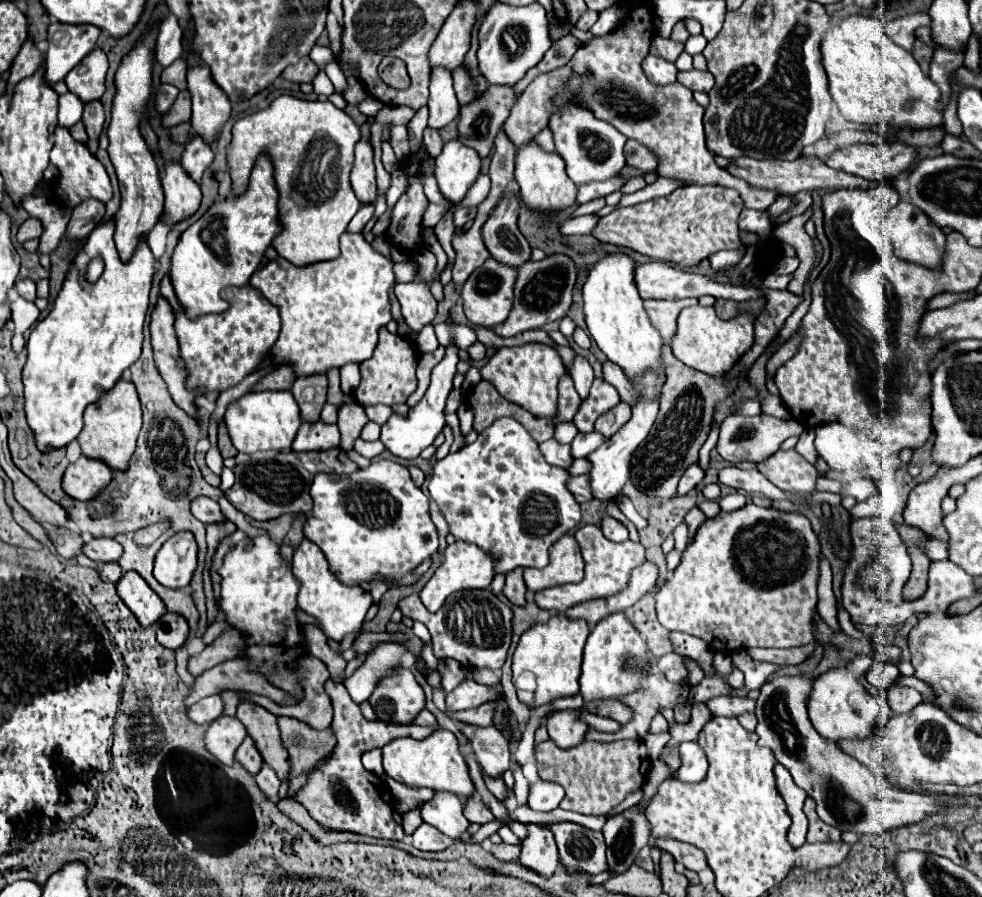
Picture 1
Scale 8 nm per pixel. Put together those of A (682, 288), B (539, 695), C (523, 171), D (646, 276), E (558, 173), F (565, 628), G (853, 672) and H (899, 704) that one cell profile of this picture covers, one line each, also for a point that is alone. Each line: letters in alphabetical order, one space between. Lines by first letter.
A D
B F
C E
G
H

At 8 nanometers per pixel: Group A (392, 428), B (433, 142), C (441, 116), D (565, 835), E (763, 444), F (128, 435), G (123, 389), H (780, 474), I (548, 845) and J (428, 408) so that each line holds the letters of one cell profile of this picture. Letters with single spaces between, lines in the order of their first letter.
A J
B
C
D
E
F G
H
I

